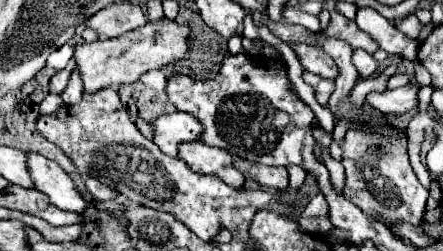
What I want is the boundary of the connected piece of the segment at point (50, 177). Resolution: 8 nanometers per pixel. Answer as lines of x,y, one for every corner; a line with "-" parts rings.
26,153
26,159
34,187
42,191
50,199
50,203
54,203
58,209
76,213
82,213
86,209
86,201
74,189
72,179
54,161
38,153

